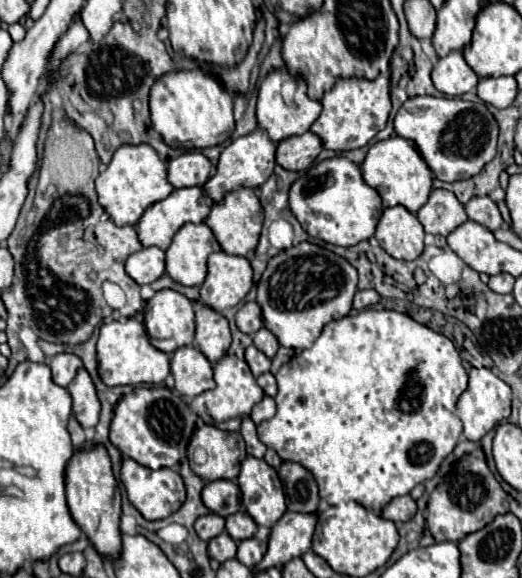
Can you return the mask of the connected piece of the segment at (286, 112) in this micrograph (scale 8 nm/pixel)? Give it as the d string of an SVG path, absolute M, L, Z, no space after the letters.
M281 67L281 69L271 69L269 75L263 79L261 87L259 87L259 97L257 97L257 121L259 121L259 127L265 129L265 133L269 135L271 141L279 143L287 137L293 137L293 135L301 135L305 131L309 131L309 127L315 123L315 119L319 117L321 113L321 103L319 101L313 101L307 97L307 91L299 91L297 97L295 97L295 103L297 103L297 109L291 109L283 97L281 97L281 83L291 77L291 73L287 71L287 67Z

